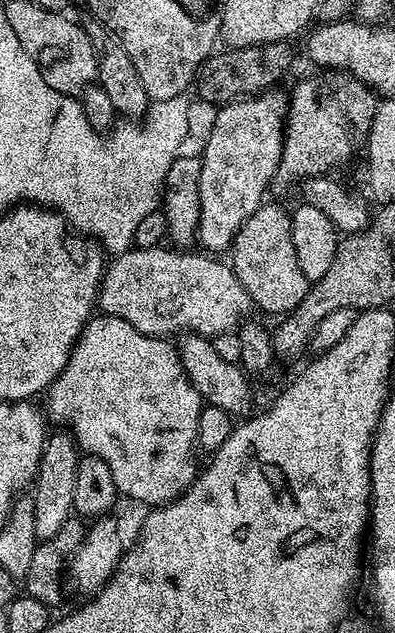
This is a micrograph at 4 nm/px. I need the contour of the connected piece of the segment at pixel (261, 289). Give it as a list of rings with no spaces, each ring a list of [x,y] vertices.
[[[266,201],[241,225],[231,247],[231,265],[250,303],[269,314],[285,316],[296,309],[310,288],[307,276],[299,269],[295,244],[291,240],[291,214]]]

